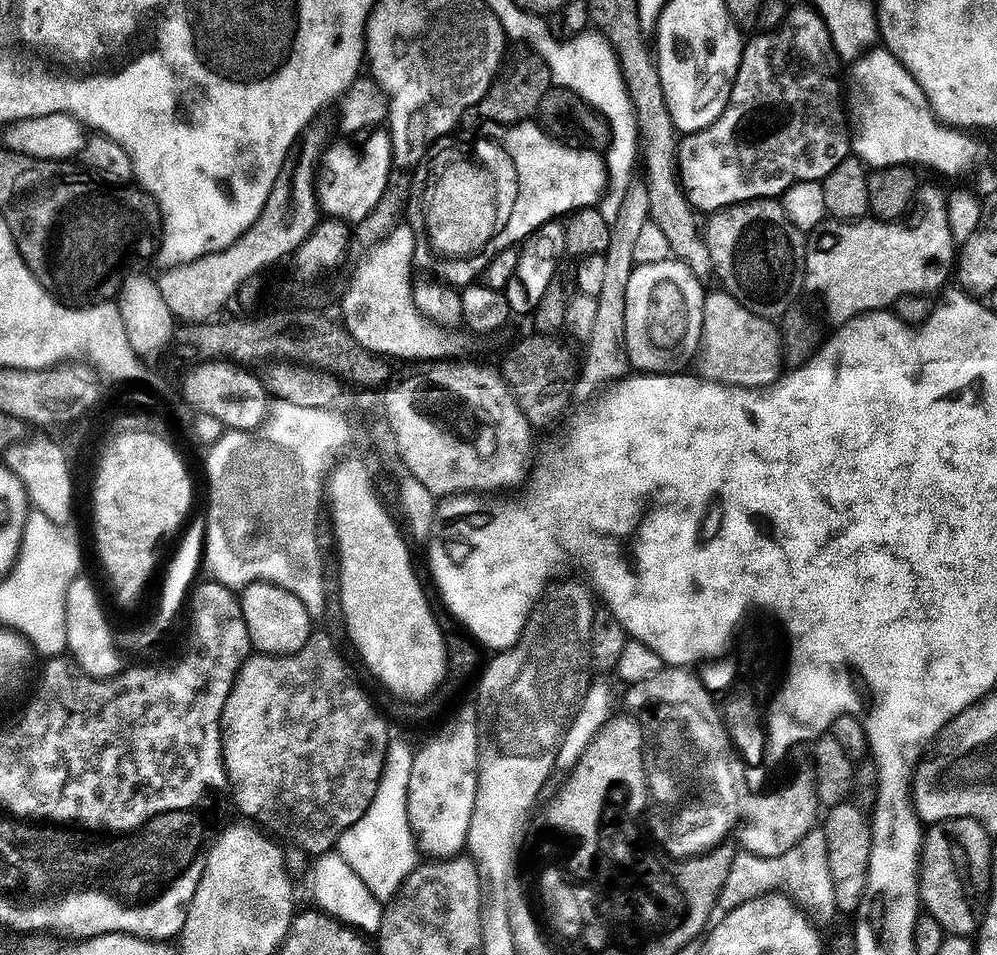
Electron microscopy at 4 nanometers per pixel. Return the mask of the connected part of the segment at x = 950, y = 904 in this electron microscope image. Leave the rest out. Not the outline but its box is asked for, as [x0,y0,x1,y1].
[919,818,980,936]

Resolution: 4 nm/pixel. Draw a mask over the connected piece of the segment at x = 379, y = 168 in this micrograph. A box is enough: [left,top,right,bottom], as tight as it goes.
[316,130,394,226]

